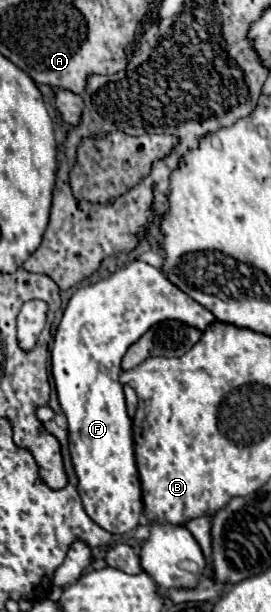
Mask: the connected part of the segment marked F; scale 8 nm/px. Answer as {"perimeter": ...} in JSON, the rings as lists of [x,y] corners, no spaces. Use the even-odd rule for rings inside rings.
{"perimeter":[[[132,260],[108,278],[80,286],[68,300],[54,334],[52,376],[62,412],[68,420],[68,450],[78,476],[78,492],[86,514],[112,534],[134,530],[144,510],[134,460],[132,420],[126,414],[124,392],[118,380],[120,362],[126,350],[150,326],[162,320],[180,320],[206,330],[216,318],[168,282],[158,268],[142,260]]]}

